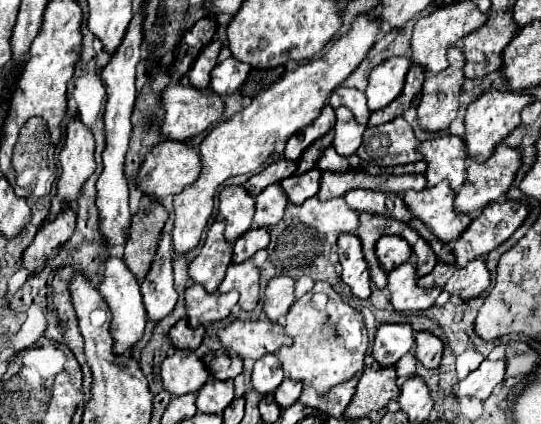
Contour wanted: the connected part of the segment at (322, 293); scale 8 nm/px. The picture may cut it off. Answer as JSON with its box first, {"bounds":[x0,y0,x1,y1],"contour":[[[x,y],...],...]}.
{"bounds":[275,283,369,395],"contour":[[[315,283],[309,293],[293,303],[285,317],[285,333],[293,339],[293,345],[281,347],[275,353],[285,377],[313,387],[319,395],[363,371],[363,359],[369,347],[363,315],[343,303],[329,283]]]}

